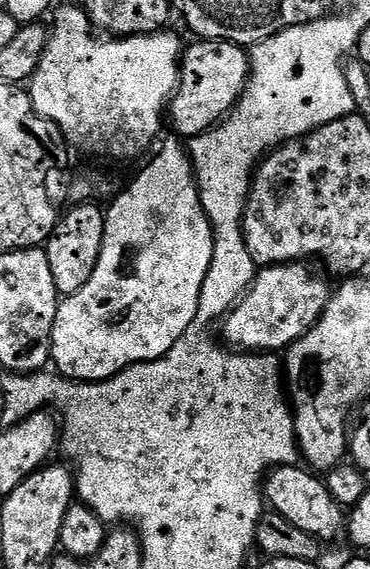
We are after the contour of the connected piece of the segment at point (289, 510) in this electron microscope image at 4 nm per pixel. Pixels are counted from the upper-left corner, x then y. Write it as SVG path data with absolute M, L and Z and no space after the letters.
M305 466L275 467L265 476L264 499L269 506L270 503L274 506L271 507L273 514L284 517L284 521L292 521L296 529L312 533L312 537L316 537L323 544L334 543L341 535L343 538L347 530L348 515L344 507L329 492L327 484L313 470Z

